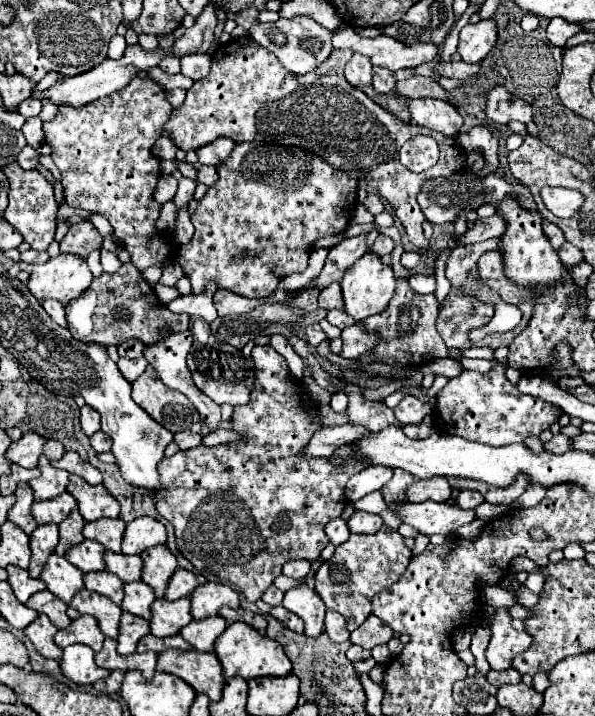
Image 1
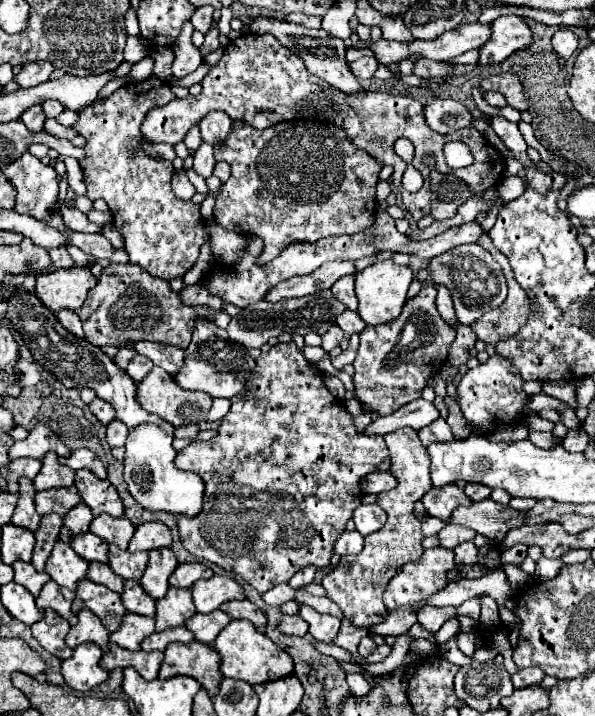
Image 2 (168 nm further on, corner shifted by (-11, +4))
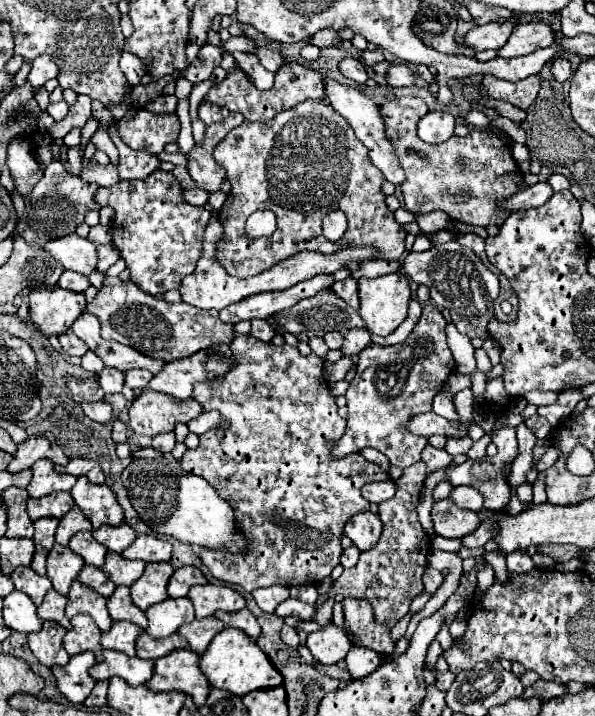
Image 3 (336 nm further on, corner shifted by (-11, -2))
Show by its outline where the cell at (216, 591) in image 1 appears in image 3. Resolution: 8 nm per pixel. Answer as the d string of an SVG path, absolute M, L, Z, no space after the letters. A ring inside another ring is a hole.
M222 584L192 586L192 590L188 592L188 598L194 604L196 620L212 616L218 610L238 612L246 606L246 600L236 590L232 590L230 586L222 586Z

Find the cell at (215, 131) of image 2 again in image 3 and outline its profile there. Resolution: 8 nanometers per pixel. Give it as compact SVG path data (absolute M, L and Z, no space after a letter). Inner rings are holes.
M200 104L198 116L200 116L200 120L206 122L206 126L210 126L212 122L220 122L220 120L228 118L228 110L220 108L220 106L212 106L212 104Z

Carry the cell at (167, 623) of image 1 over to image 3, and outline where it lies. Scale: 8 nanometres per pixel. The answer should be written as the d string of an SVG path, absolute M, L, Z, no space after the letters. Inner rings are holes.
M166 598L160 604L154 604L146 610L148 628L146 632L152 638L168 638L182 624L194 620L194 608L190 598Z

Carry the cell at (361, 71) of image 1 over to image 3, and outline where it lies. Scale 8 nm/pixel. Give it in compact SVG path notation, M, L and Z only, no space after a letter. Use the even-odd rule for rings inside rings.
M344 58L344 60L338 64L338 68L340 68L340 72L342 72L346 78L352 78L352 80L358 82L358 84L366 84L366 80L368 80L368 74L366 74L364 64L362 64L360 60L356 60L356 58Z

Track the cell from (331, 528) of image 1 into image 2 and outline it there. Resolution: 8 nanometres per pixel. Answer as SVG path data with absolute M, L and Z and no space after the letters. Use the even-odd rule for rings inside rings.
M344 532L344 534L338 538L334 552L336 552L338 556L360 554L360 552L362 552L362 546L364 546L364 538L360 536L360 532Z

